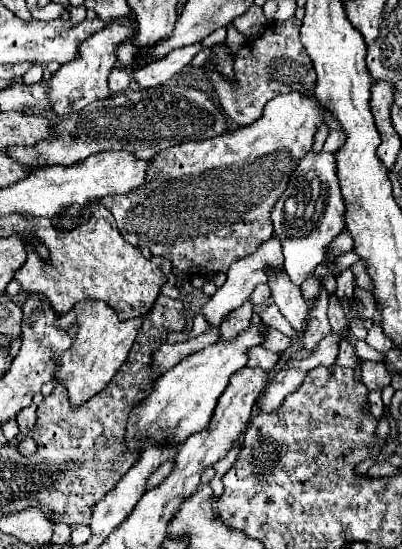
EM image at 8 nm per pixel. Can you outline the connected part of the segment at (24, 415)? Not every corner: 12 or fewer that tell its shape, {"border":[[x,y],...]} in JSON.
{"border":[[37,406],[28,409],[16,415],[22,435],[30,435],[36,424]]}

